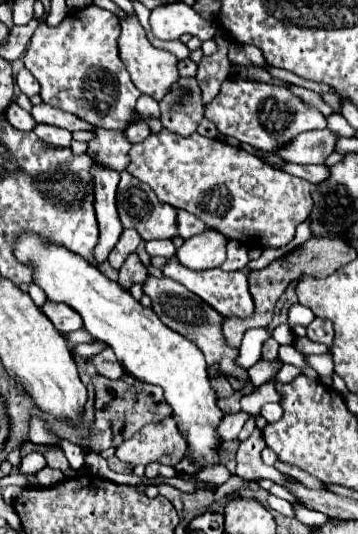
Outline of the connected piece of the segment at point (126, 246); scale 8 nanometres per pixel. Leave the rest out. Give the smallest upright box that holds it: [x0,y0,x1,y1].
[108,229,142,269]

